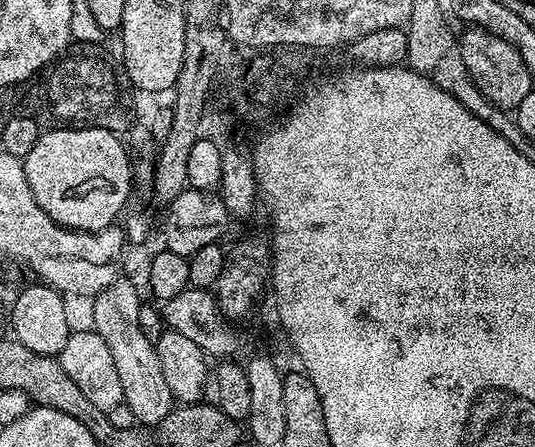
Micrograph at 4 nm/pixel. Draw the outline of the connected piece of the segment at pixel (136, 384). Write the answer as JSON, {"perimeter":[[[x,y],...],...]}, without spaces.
{"perimeter":[[[126,278],[115,280],[105,290],[93,297],[91,320],[93,331],[105,338],[105,346],[109,346],[109,354],[113,354],[113,362],[117,365],[117,374],[121,377],[123,403],[133,410],[136,421],[148,426],[158,426],[161,418],[165,418],[173,407],[173,397],[165,382],[165,374],[161,374],[161,362],[155,353],[155,345],[145,334],[141,334],[139,321],[139,292]]]}

